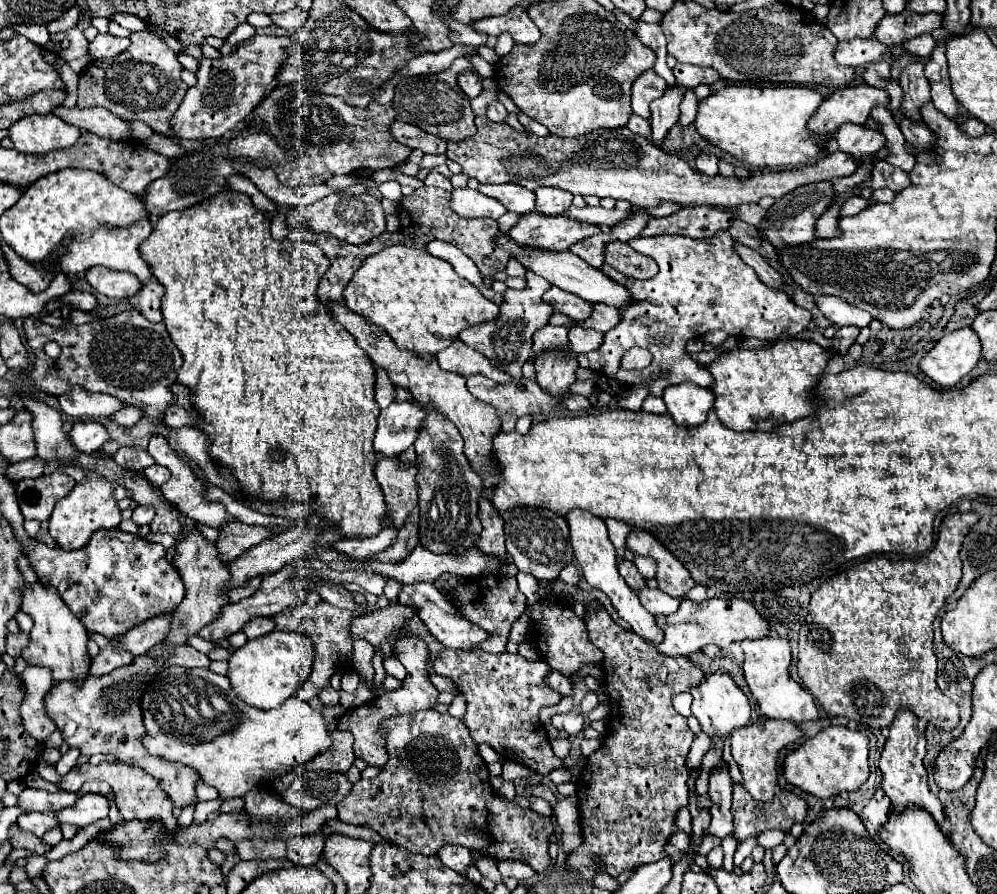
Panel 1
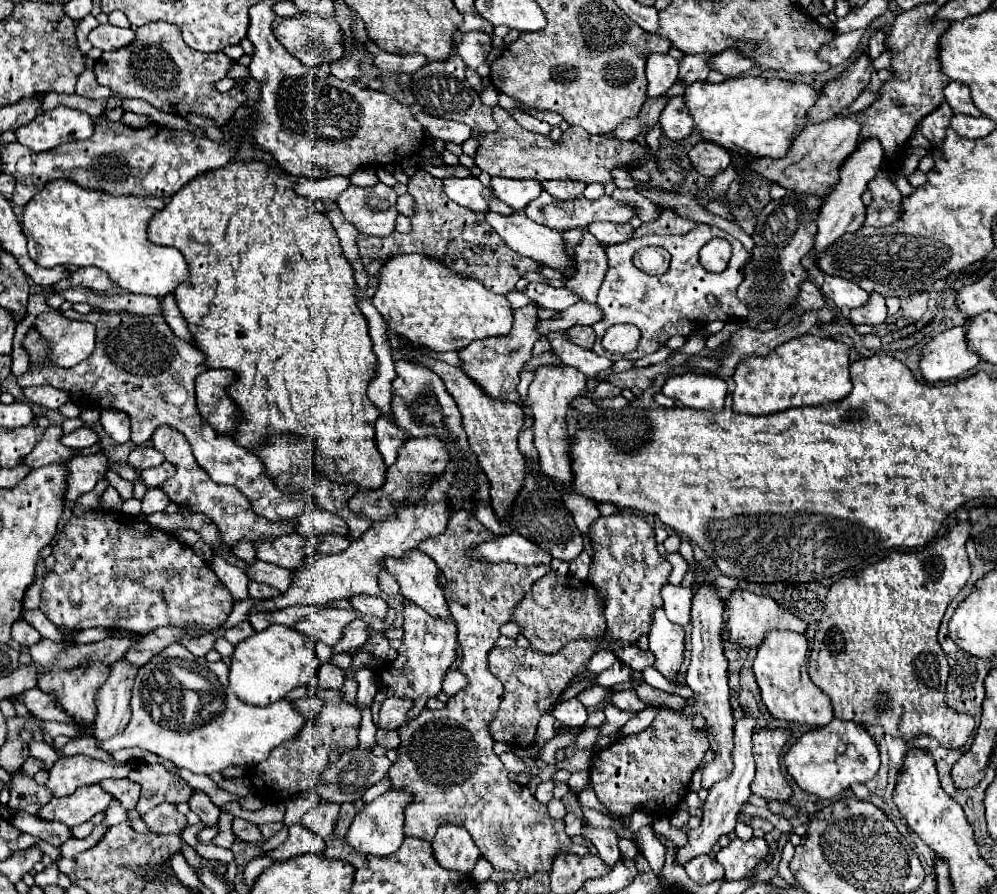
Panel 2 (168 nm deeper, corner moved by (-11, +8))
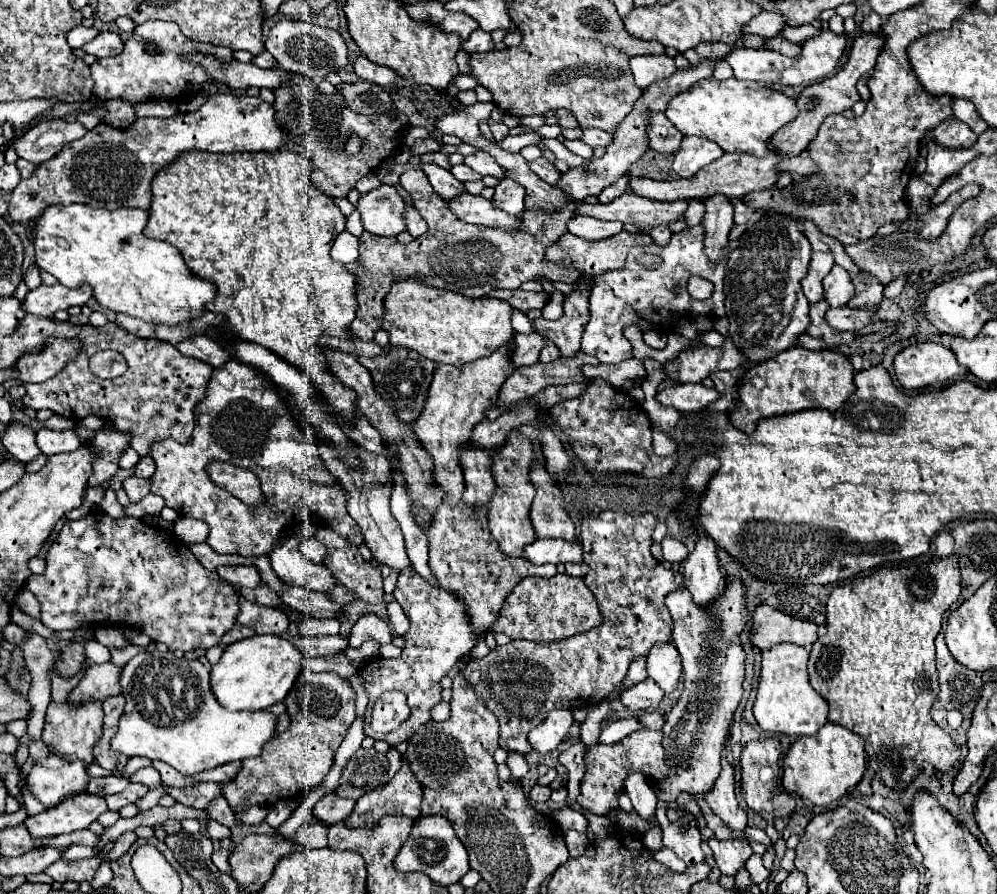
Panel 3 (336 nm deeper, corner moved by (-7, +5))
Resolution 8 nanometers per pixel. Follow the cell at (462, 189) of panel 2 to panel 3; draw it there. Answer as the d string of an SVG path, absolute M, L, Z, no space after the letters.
M420 164L422 172L428 176L434 192L440 196L440 198L456 198L458 194L462 194L464 186L462 182L458 182L450 170L444 170L436 164Z

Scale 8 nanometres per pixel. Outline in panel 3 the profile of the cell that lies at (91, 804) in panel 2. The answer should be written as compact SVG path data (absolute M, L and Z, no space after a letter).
M88 792L66 798L54 808L48 808L36 816L26 818L26 828L32 838L50 838L60 834L70 834L88 828L102 812L106 812L104 798L92 796Z

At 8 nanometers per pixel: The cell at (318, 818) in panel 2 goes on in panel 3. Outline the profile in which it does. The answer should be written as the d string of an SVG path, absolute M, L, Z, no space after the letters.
M326 794L318 800L318 804L314 808L314 816L320 818L322 822L336 824L336 822L346 820L352 814L354 804L356 802L350 798L342 798L338 794Z

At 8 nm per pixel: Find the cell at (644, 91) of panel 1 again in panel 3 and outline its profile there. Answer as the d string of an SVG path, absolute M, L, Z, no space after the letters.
M660 54L660 56L634 56L634 58L630 58L630 70L634 74L636 84L640 88L646 88L646 86L674 74L676 66L674 66L674 60L666 54Z

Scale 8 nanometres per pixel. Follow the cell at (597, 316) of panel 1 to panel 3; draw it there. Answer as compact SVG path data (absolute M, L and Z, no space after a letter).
M532 332L530 336L516 334L514 336L514 346L510 346L508 358L514 364L514 368L536 364L538 362L538 354L540 354L544 344L546 344L546 338L540 336L538 332Z

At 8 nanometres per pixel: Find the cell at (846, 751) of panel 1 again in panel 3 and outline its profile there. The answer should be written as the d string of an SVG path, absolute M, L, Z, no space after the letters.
M824 724L818 734L798 738L786 758L784 758L784 776L782 788L786 792L794 792L800 798L816 804L830 806L840 800L850 788L854 788L866 772L866 752L862 736L850 732L838 724Z

